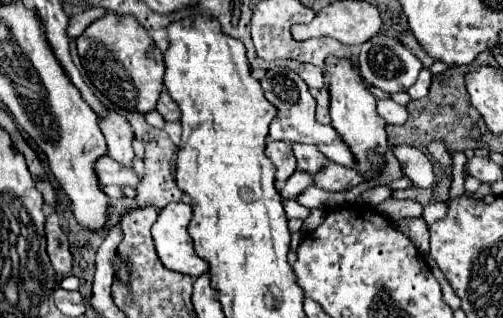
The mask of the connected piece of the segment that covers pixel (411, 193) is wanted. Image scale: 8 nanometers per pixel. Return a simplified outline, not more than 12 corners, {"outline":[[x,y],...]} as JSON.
{"outline":[[411,186],[404,191],[395,190],[392,198],[410,199],[422,205],[430,203],[432,193]]}

